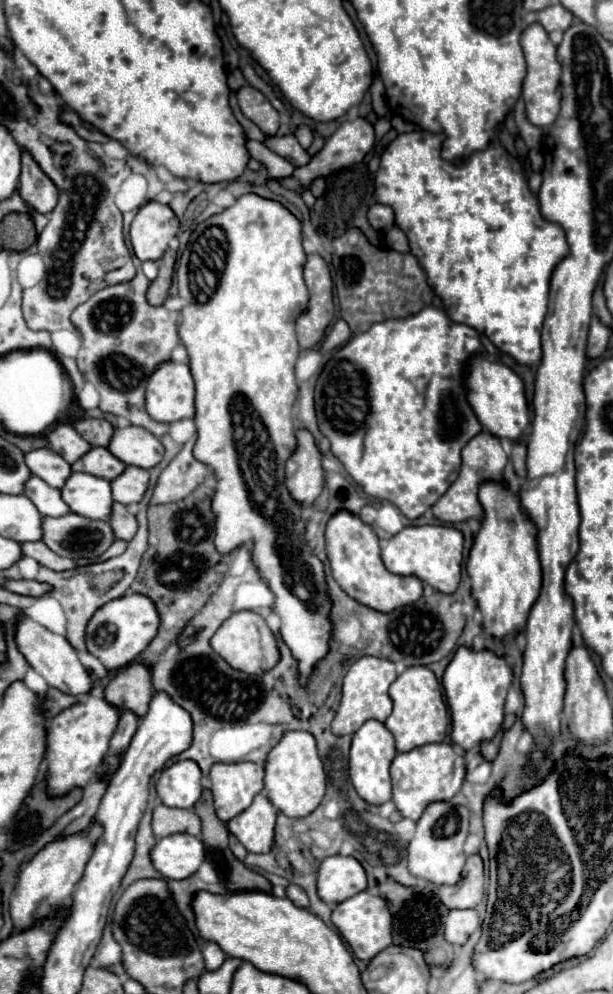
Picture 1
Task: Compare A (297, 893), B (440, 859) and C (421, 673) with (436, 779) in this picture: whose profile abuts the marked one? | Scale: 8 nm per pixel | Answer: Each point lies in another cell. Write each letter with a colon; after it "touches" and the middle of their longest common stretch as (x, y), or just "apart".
A: apart
B: touches (428, 804)
C: touches (420, 746)

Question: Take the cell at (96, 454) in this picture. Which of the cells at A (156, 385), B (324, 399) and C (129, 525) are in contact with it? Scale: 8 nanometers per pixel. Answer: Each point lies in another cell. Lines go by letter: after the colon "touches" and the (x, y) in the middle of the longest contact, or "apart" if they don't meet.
A: apart
B: apart
C: apart

